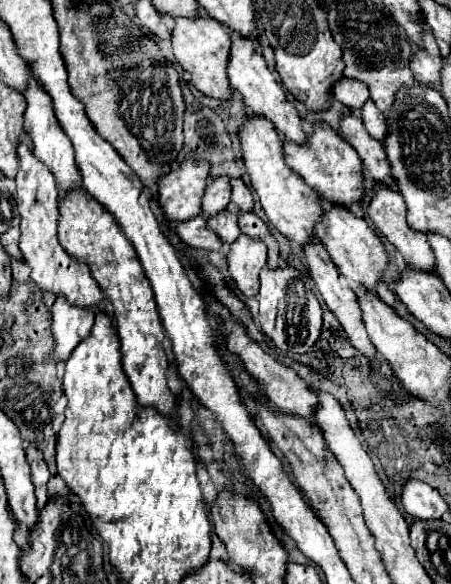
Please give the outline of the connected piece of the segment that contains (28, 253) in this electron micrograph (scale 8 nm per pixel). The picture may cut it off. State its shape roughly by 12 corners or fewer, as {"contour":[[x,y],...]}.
{"contour":[[26,145],[16,175],[30,281],[106,311],[82,261],[58,243],[58,187]]}

